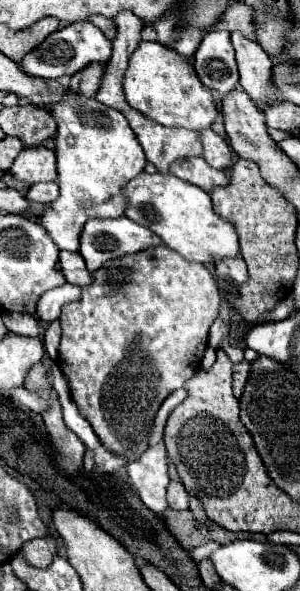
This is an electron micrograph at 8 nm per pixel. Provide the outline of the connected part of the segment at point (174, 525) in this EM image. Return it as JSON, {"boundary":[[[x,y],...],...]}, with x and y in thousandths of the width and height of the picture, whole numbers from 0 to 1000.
{"boundary":[[[570,858],[550,861],[550,868],[537,871],[557,895],[583,905],[583,912],[597,915],[597,922],[630,932],[657,922],[677,922],[690,915],[717,915],[730,922],[757,922],[783,912],[837,912],[837,915],[890,915],[883,905],[870,902],[817,902],[817,898],[797,898],[797,902],[777,902],[777,898],[757,898],[743,892],[730,892],[723,885],[710,882],[690,882],[690,885],[657,885],[657,878],[643,875],[637,861],[617,861],[617,865],[583,865]]]}

